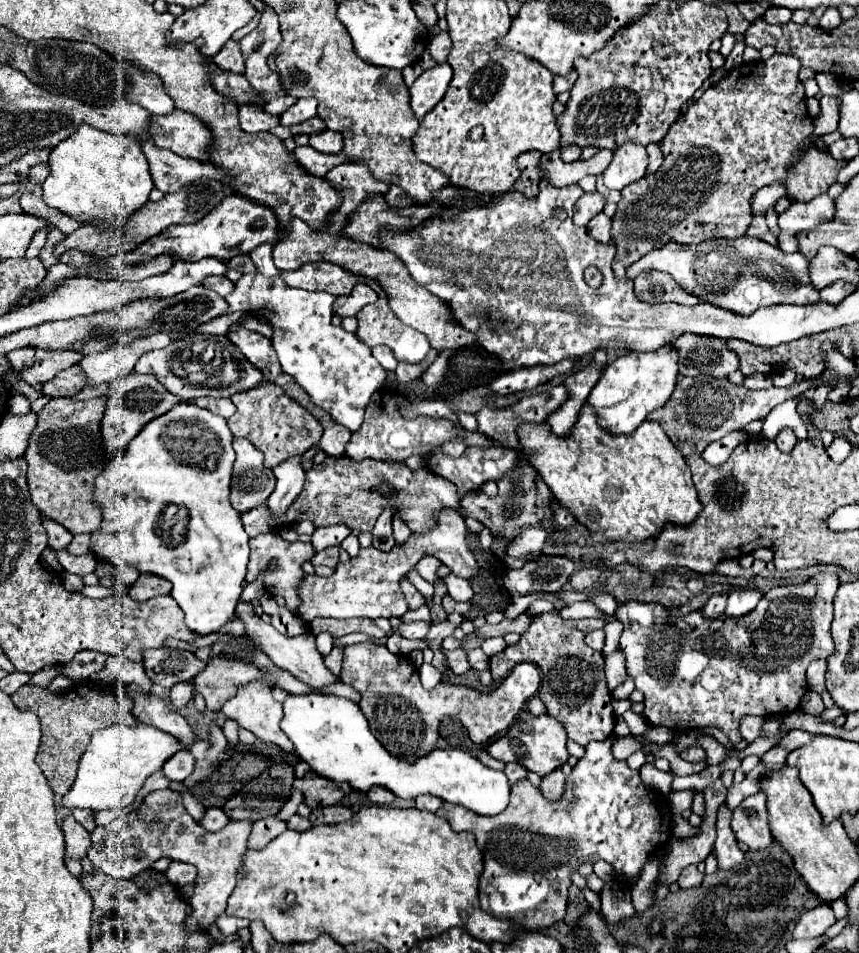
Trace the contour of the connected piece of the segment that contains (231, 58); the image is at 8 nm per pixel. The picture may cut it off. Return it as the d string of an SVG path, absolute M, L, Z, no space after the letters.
M229 41L223 45L223 49L211 59L219 69L223 71L233 71L233 73L243 73L243 57L239 51L239 43Z

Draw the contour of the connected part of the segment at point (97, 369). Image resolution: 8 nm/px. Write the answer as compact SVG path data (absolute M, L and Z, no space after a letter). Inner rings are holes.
M155 333L153 337L145 337L141 341L135 341L133 345L125 349L107 349L105 353L91 353L85 355L81 361L83 375L87 379L87 385L101 385L113 381L113 377L129 375L137 363L137 359L153 349L163 349L169 343L179 339L177 333Z

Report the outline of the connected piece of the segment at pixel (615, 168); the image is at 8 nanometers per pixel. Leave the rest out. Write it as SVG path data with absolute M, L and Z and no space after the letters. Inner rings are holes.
M623 143L613 149L613 159L609 167L603 171L605 187L623 189L645 175L647 169L647 151L637 143Z

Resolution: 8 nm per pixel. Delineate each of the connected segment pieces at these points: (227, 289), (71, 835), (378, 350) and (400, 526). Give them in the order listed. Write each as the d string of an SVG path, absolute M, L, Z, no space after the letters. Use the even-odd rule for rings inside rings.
M209 275L203 279L203 287L213 289L215 293L219 293L221 297L227 297L233 291L233 283L227 277L219 277L219 275Z
M73 815L65 817L61 823L61 829L65 833L65 865L69 869L69 873L73 873L75 877L81 875L81 859L87 855L87 849L91 845L89 833L85 831L83 825L79 825Z
M379 345L373 349L373 357L387 369L387 371L395 371L397 361L393 361L393 353L391 349L385 349L385 345Z
M393 517L393 519L395 519L395 521L393 521L393 537L395 537L397 545L403 545L403 543L409 539L411 531L409 531L409 527L401 521L401 517Z

